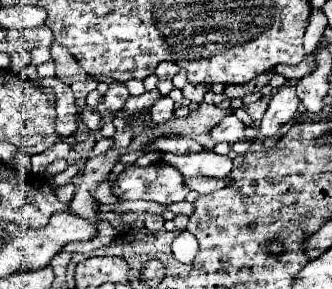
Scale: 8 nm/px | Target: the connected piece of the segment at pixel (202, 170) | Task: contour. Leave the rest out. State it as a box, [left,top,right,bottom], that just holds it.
[163,151,233,179]

